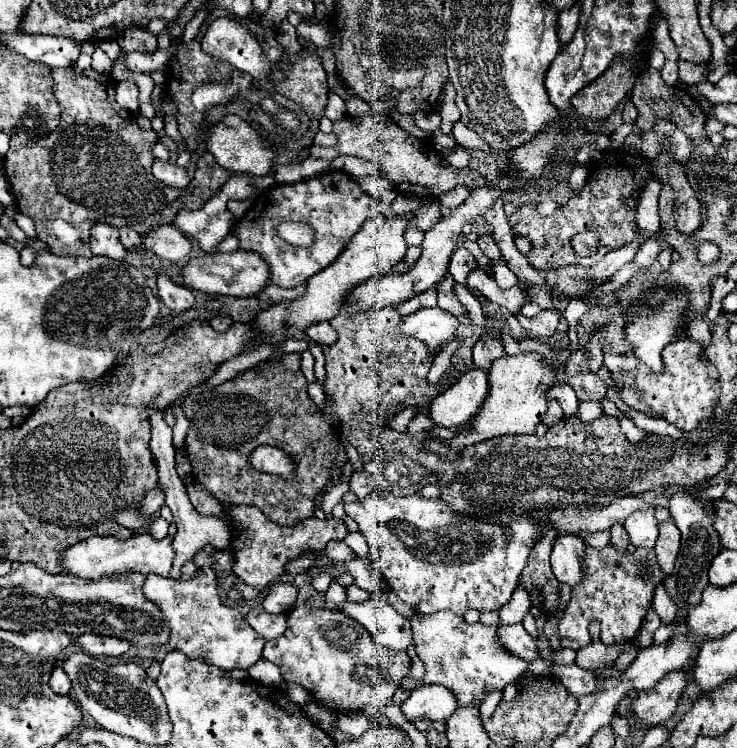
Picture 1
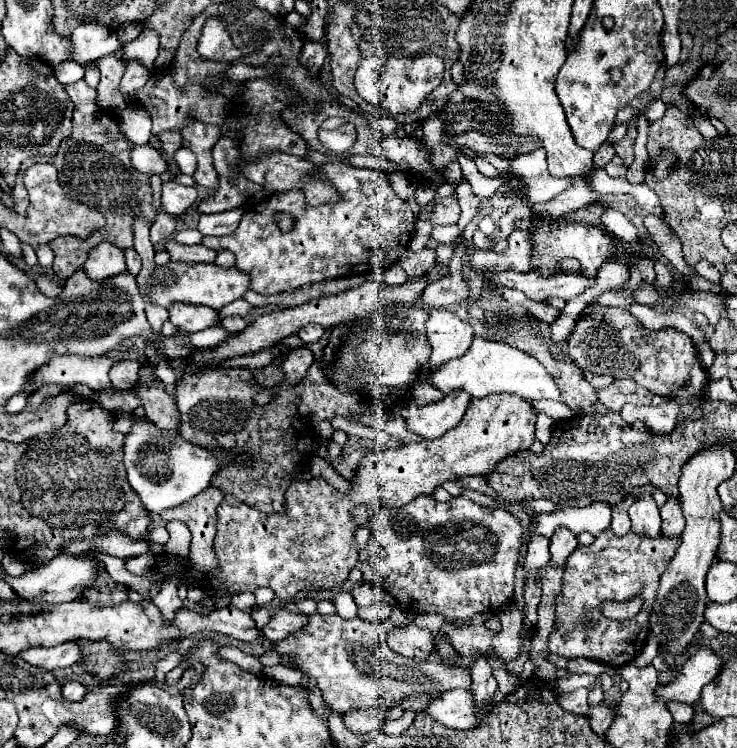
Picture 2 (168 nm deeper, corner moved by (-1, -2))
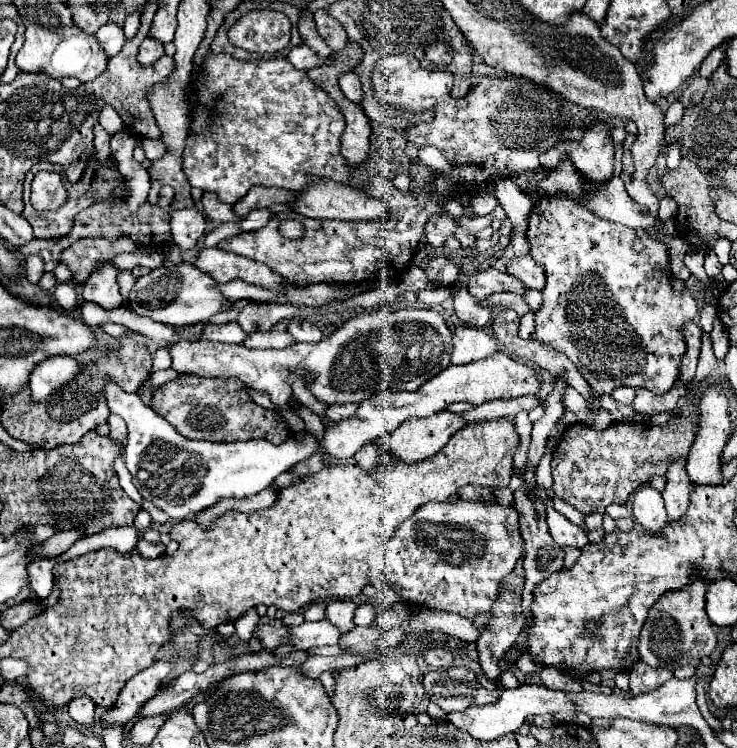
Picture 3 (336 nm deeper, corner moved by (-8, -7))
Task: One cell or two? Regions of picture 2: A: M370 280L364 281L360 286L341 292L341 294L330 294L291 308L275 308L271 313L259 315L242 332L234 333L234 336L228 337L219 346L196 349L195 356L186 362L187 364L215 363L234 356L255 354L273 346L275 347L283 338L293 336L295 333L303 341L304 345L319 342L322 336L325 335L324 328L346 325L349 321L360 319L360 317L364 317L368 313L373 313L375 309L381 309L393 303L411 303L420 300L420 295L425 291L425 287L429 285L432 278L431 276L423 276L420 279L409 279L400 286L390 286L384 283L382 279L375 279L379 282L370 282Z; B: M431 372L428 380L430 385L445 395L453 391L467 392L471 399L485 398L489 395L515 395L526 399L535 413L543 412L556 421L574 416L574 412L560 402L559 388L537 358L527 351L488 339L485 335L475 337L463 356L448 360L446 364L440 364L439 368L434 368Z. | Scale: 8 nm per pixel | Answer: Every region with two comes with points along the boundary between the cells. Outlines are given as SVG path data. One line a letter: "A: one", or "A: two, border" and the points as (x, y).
A: two, border (324, 327), (319, 323), (311, 322), (303, 325), (296, 333)
B: two, border (526, 399), (550, 398), (559, 401)

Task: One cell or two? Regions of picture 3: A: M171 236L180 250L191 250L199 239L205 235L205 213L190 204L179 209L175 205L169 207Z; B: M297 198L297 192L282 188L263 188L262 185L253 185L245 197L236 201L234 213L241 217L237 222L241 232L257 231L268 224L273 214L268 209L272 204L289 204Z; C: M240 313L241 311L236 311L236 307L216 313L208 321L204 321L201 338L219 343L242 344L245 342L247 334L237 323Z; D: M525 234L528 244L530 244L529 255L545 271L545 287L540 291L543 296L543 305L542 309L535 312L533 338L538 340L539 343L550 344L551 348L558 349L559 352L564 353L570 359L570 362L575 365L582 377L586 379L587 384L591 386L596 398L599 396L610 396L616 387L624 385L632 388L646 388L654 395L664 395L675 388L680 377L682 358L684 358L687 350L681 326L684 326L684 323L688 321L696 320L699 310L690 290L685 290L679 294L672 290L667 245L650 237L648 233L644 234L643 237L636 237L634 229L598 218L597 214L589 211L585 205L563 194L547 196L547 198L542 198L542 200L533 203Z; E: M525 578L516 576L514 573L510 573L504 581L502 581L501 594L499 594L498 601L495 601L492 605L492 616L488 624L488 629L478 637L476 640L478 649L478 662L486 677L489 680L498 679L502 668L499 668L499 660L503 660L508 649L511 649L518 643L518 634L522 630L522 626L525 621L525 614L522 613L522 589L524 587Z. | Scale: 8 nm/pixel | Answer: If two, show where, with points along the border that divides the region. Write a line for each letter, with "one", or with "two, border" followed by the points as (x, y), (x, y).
A: one
B: two, border (267, 208), (253, 209), (241, 218)
C: two, border (236, 321), (231, 320), (219, 324), (216, 322), (204, 323)
D: one
E: one

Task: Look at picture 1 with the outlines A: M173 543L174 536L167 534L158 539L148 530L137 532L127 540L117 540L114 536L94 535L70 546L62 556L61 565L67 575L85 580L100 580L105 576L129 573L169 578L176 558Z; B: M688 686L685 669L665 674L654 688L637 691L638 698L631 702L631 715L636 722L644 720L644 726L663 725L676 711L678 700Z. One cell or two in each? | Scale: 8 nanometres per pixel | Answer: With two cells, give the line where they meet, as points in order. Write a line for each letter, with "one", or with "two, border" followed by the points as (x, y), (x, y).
A: one
B: one

